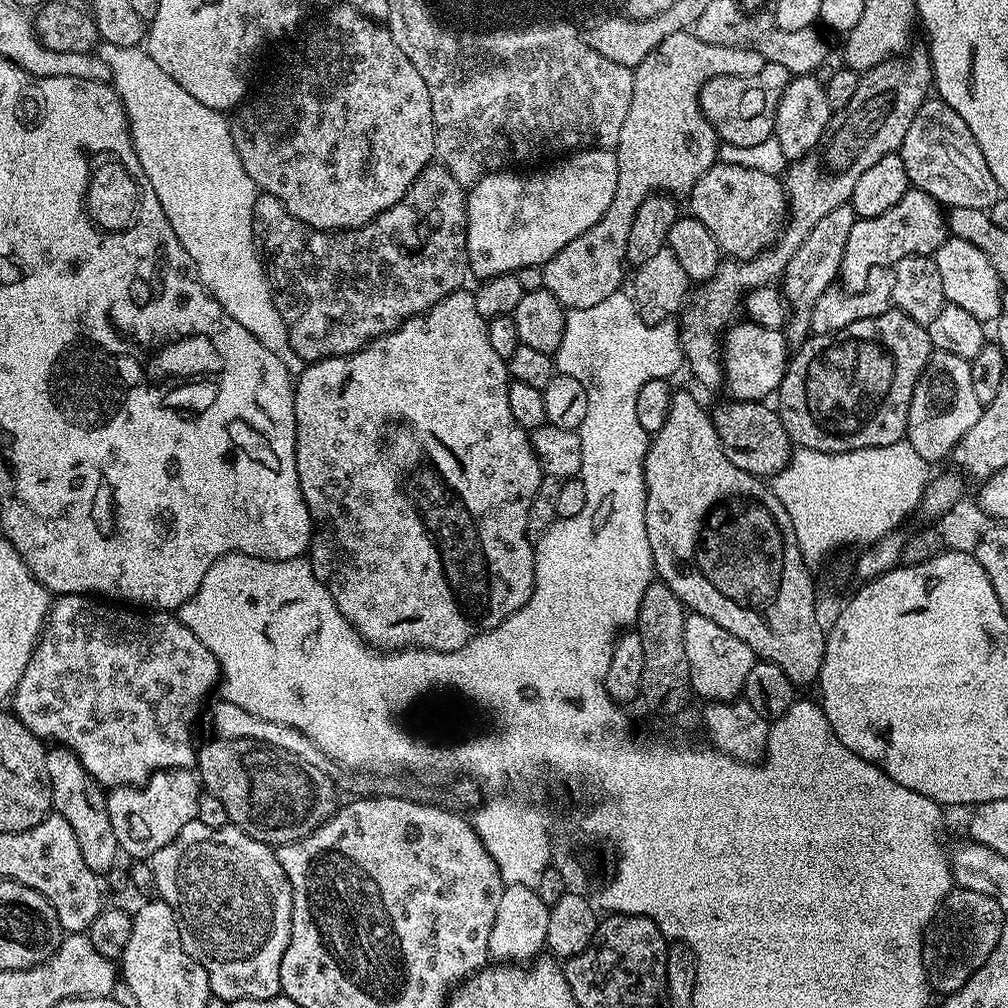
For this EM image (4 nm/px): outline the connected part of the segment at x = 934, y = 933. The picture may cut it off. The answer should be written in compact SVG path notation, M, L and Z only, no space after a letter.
M953 887L941 902L940 910L936 914L936 919L932 921L930 930L924 933L924 969L928 975L929 989L933 993L941 992L940 996L945 998L965 987L967 980L987 962L988 956L998 945L1005 923L1006 913L1002 906L998 906L998 902L994 902L994 898L978 894L969 888Z

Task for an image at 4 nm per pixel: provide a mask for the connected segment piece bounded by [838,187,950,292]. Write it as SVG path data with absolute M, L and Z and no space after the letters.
M909 187L908 192L902 194L902 198L898 198L896 205L890 206L890 210L885 210L874 218L858 218L854 226L850 226L850 238L846 238L846 250L842 254L839 283L845 292L860 292L866 286L868 275L875 268L892 268L898 262L902 262L902 258L911 256L932 256L949 236L946 212L941 204L922 189Z

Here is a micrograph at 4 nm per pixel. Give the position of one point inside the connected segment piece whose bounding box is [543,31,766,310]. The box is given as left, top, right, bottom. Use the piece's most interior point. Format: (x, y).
(667, 145)

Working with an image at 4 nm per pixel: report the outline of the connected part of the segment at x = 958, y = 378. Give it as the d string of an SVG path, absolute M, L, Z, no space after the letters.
M933 351L914 386L908 419L908 444L929 462L951 457L954 446L978 422L982 406L974 395L969 361L958 354Z

